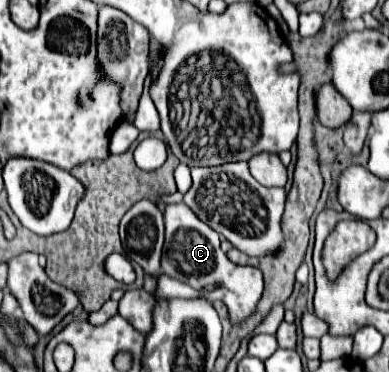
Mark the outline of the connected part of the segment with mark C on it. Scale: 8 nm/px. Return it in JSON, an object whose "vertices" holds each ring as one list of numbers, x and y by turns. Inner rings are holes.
{"vertices":[[185,203,167,205,165,209,165,245,161,257,161,271,181,283,191,285,207,301,223,301,229,309,229,319,233,325,247,321,263,295,263,275,253,265,237,265,221,249,219,235,205,225],[215,285,215,289,205,291,205,287]]}

